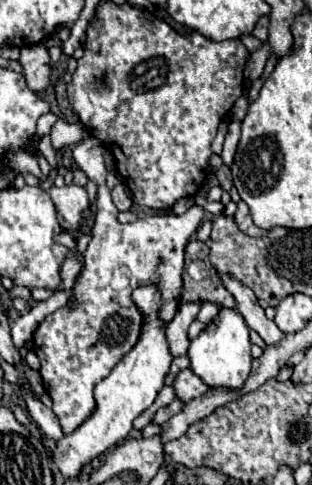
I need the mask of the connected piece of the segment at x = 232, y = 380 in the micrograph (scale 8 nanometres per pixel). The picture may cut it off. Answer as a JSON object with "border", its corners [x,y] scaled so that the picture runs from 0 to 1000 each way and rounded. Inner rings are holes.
{"border":[[[705,635],[699,652],[686,652],[679,664],[615,701],[603,718],[609,759],[673,800],[769,800],[801,771],[801,713],[801,676],[788,672],[776,647],[756,635]]]}

